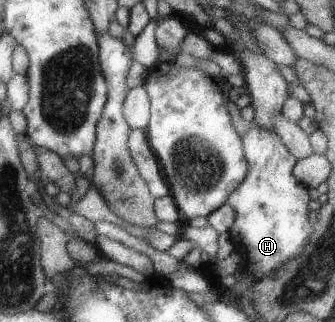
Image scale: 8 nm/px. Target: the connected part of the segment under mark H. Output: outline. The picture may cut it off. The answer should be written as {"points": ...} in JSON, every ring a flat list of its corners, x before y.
{"points":[[253,120,247,130,240,135,243,156,247,162,247,174,239,187,227,198,227,204,235,213,235,220,229,228,229,240,234,252,240,257,240,266,235,271,235,281,241,280,243,271,251,270,253,280,267,276,267,272,277,270,283,262,297,258,309,242,313,225,307,220,309,196,307,189,291,173,295,159,281,138,273,130,259,128]]}

